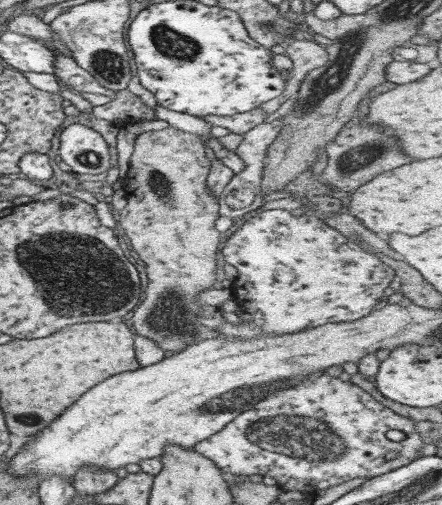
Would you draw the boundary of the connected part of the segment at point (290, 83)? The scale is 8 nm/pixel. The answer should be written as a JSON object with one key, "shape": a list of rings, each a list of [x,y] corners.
{"shape":[[[293,39],[285,44],[284,52],[293,64],[291,76],[285,82],[281,93],[275,96],[275,98],[260,104],[258,108],[265,115],[273,114],[287,98],[293,98],[298,93],[298,87],[305,75],[327,62],[325,46],[315,43],[315,41],[306,41],[305,39],[298,41]]]}

